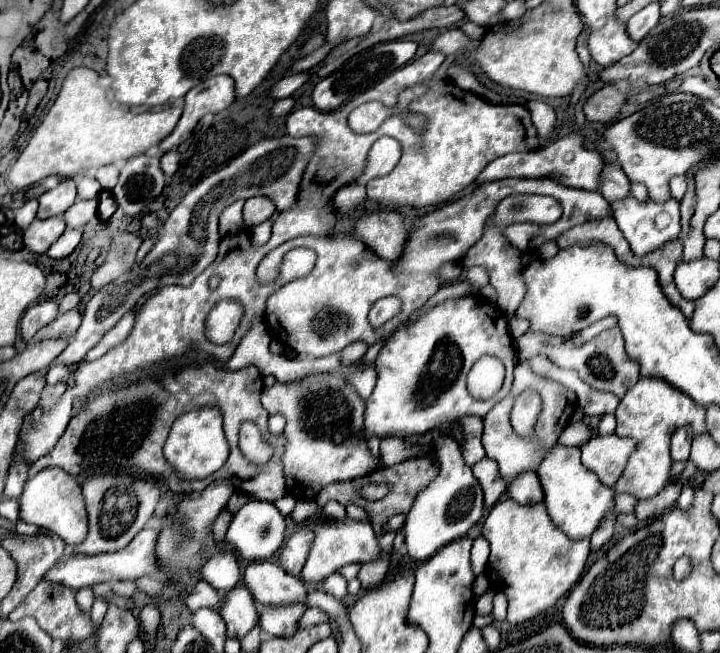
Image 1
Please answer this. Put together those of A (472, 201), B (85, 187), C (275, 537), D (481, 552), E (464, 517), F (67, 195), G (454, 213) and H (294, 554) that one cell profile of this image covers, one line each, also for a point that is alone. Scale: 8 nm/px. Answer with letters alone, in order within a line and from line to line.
A G
B
C
D
E
F
H

